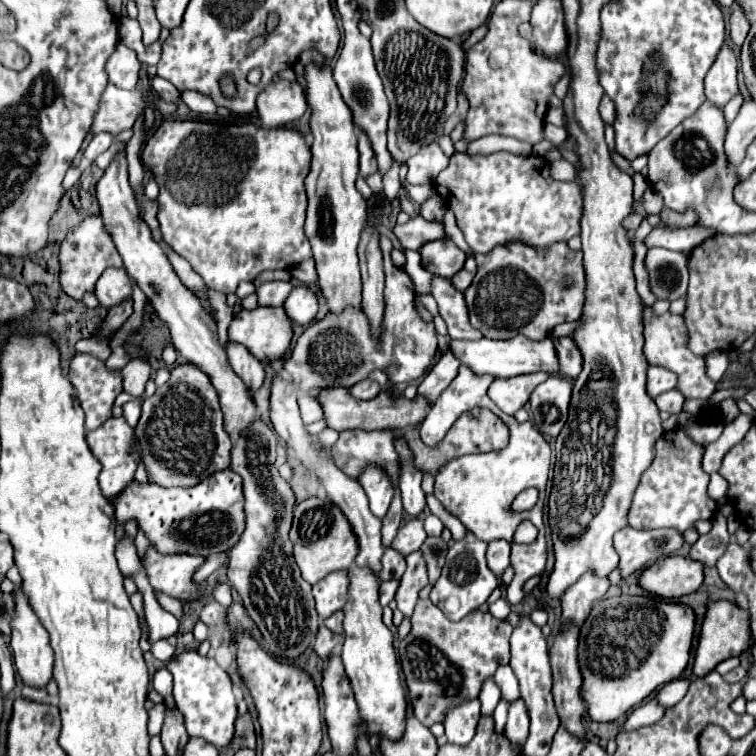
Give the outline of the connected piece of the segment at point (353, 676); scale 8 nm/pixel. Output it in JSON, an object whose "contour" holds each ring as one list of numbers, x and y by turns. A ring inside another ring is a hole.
{"contour":[[355,563,347,569,347,573,349,573,349,601,343,607,345,643,341,647,345,673,351,681,359,713,365,719,369,733,399,739,405,729,407,699,405,687,401,683,399,660,393,649,393,635,381,621,379,581,369,567,359,567]]}

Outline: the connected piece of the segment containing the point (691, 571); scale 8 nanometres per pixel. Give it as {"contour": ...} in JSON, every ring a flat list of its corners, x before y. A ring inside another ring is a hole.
{"contour":[[665,557,657,563,653,563,651,567,647,567,641,577,639,583,643,589,665,597,665,599,677,599,689,593,695,593,703,579,705,565,701,565,699,561,693,561,691,557]]}

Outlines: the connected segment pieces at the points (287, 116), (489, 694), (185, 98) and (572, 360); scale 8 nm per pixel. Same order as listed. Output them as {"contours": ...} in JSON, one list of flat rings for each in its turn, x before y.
{"contours":[[[279,79,267,85,257,97,257,111,265,129,279,127,299,119,307,111,305,91,299,81]],[[485,681,483,683,483,689,479,693,479,701,481,701,481,715,483,717,489,717,493,715,497,703,501,701,501,693,499,693,499,687,495,685,495,681]],[[183,91,181,93,181,101,187,103,187,107,193,111,193,113,215,113,217,111,217,105,215,101,209,97,209,95,203,95,199,91]],[[561,337,555,341,555,351,559,359,559,375,567,379,575,379,581,373,581,353,575,349,575,343,571,337]]]}

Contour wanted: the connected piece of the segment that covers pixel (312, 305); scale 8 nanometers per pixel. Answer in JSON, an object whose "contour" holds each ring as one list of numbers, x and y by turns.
{"contour":[[295,285,285,301,285,311,293,323,309,325,317,315,317,295,307,285]]}

